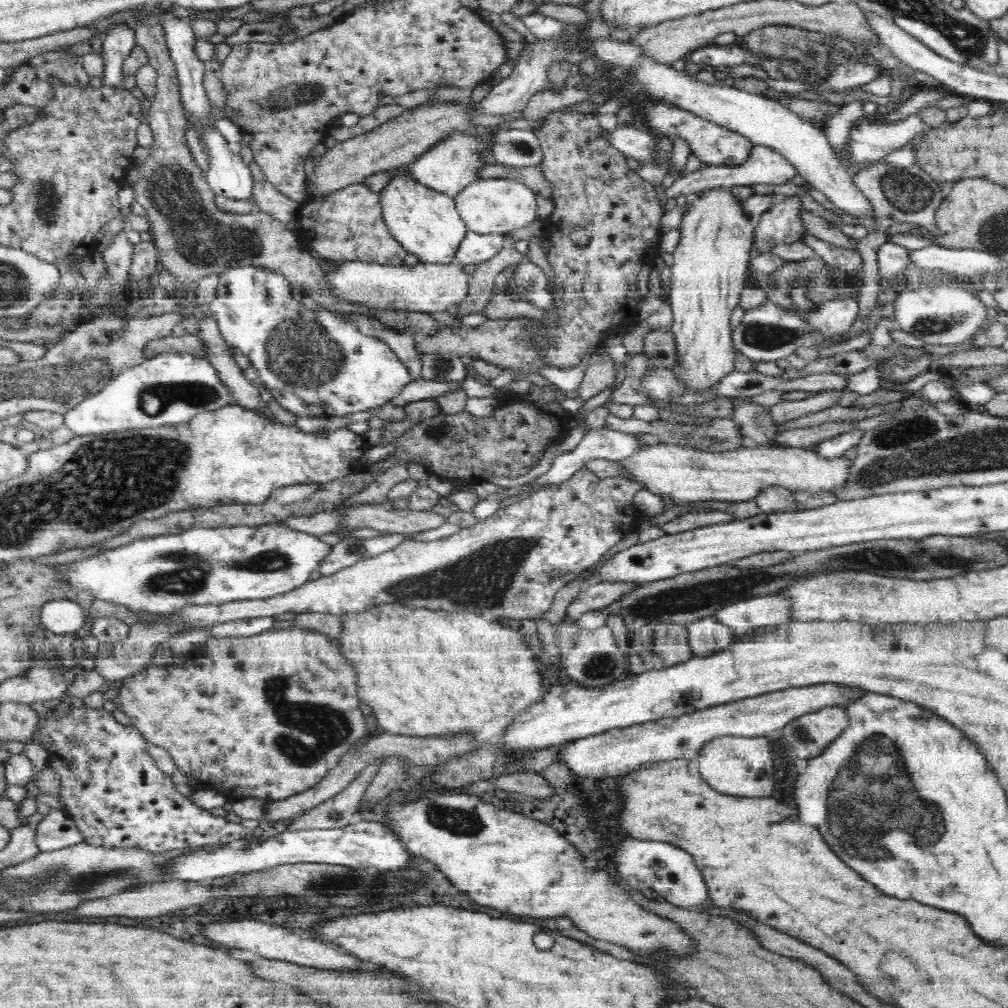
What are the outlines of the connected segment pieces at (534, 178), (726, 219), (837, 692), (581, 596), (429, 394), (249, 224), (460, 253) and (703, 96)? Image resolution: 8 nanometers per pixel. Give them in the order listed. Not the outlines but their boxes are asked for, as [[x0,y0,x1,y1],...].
[[479,164,552,199],[668,187,757,410],[555,683,867,778],[567,582,640,621],[397,378,462,407],[132,7,441,339],[455,231,504,267],[583,34,875,220]]

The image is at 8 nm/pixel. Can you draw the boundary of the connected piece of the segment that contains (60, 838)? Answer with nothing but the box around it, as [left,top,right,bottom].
[36,810,84,852]

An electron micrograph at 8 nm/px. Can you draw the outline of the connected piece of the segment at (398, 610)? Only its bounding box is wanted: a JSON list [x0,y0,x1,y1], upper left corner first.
[338,603,546,743]

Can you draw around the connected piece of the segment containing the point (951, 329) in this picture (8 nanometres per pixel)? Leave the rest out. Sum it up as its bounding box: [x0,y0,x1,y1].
[892,283,988,350]

